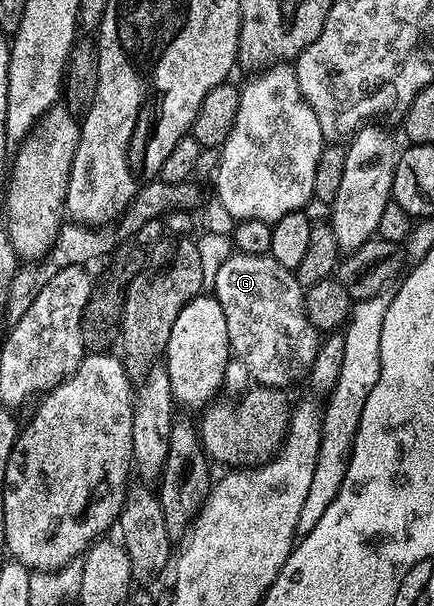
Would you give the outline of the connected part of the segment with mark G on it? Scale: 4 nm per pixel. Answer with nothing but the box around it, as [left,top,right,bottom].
[211,251,319,390]

